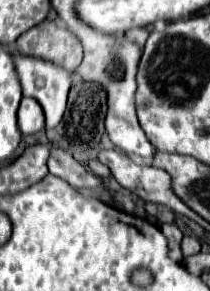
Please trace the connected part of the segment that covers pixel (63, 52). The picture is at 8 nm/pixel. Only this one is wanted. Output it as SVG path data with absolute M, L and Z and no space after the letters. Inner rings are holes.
M45 19L41 25L25 31L17 39L17 51L23 55L47 59L71 73L83 59L81 41L69 29L65 29L65 25L51 19Z

